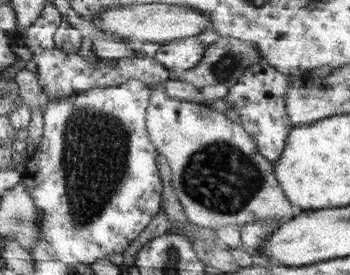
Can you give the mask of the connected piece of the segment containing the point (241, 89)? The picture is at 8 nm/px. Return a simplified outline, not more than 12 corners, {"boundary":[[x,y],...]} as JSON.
{"boundary":[[264,58],[226,99],[259,152],[277,162],[294,123],[291,76]]}

